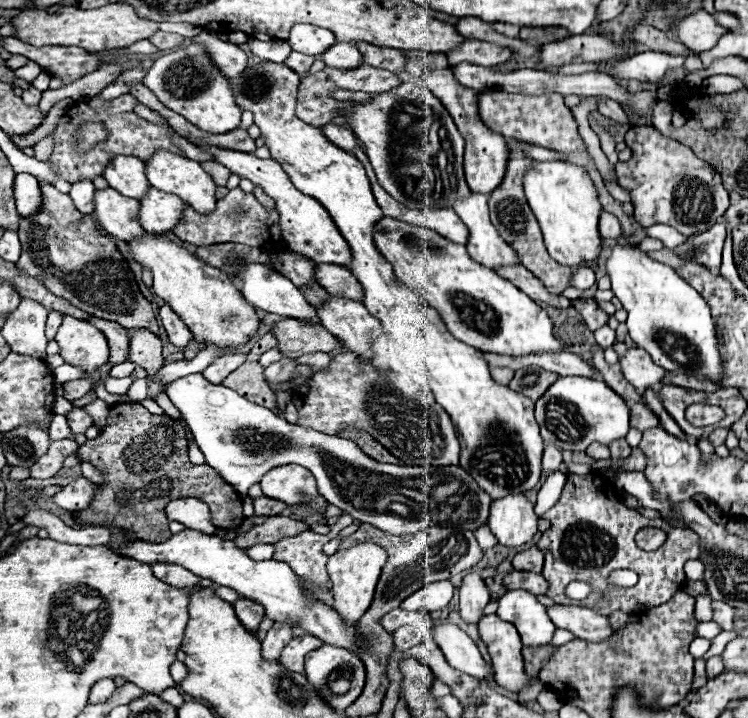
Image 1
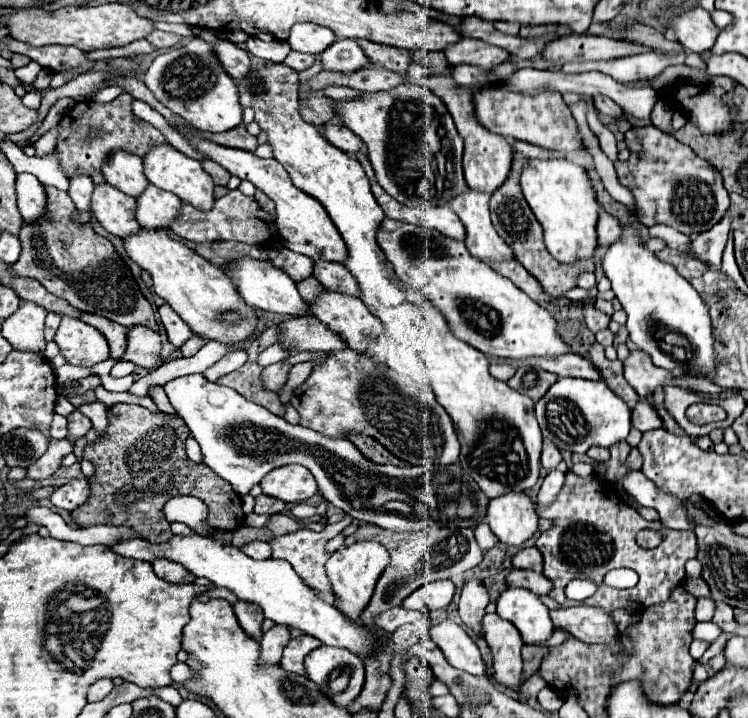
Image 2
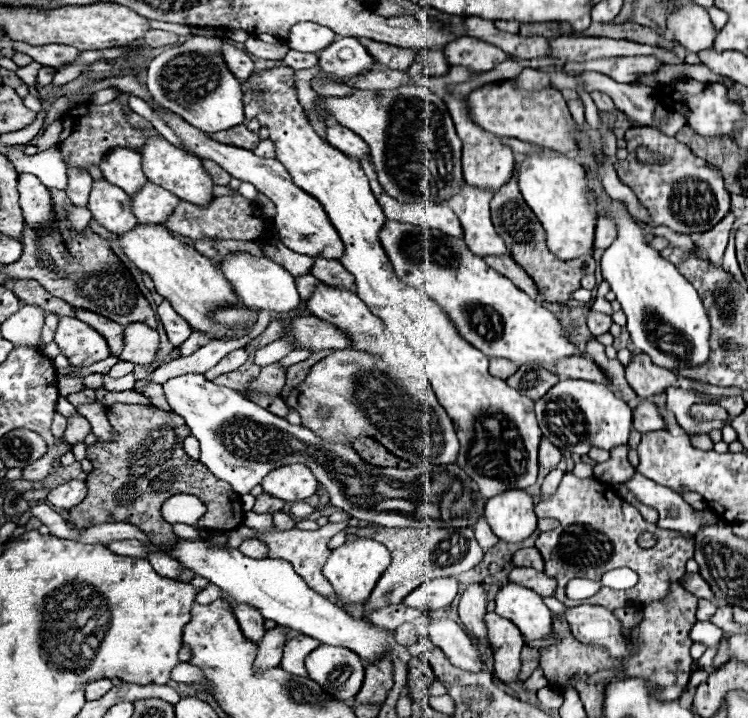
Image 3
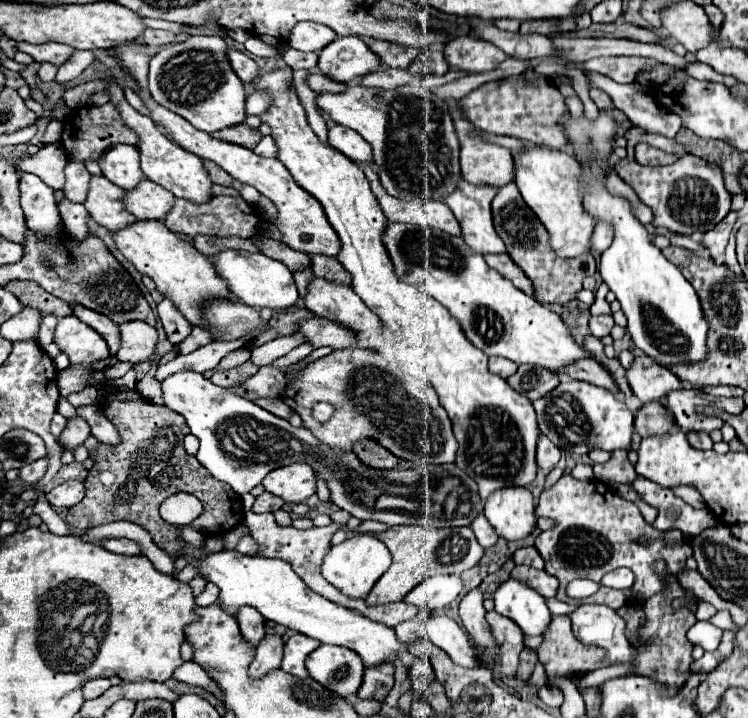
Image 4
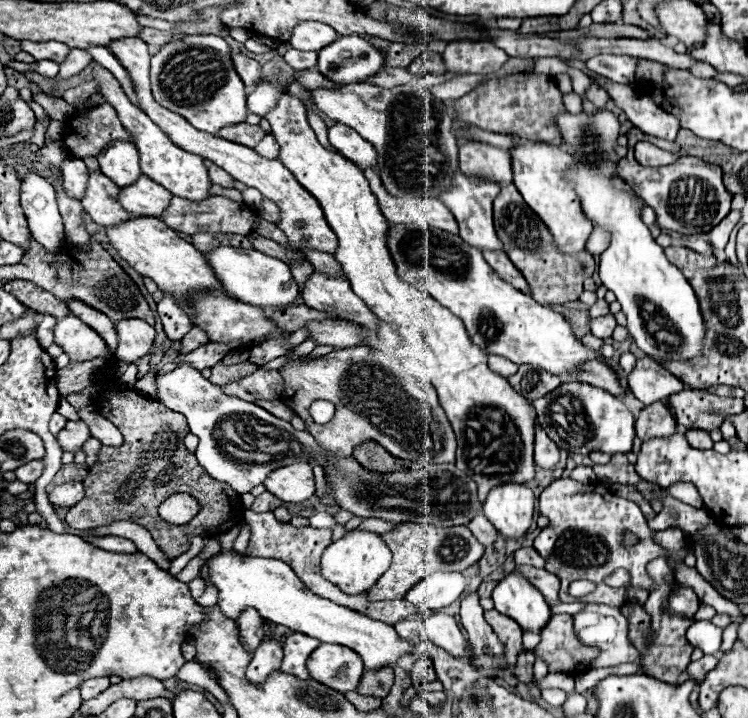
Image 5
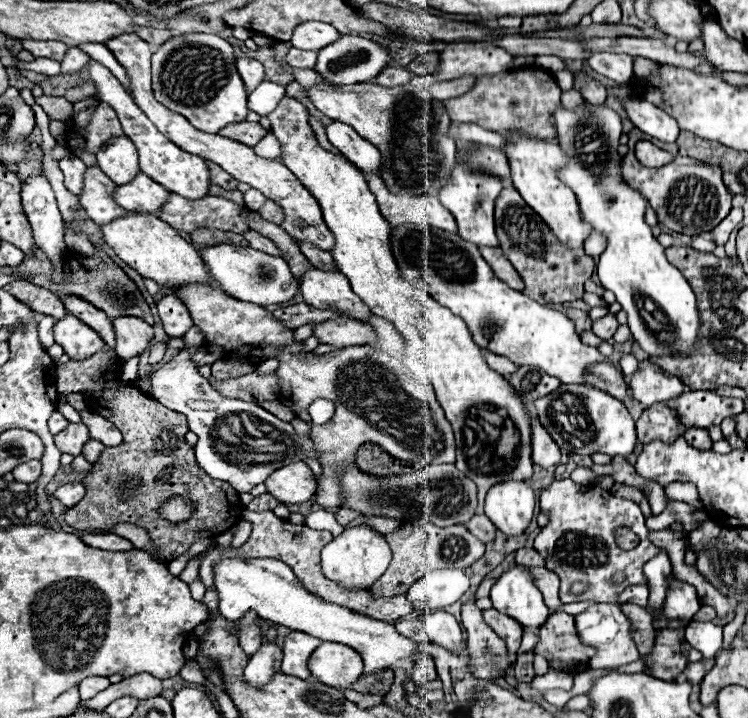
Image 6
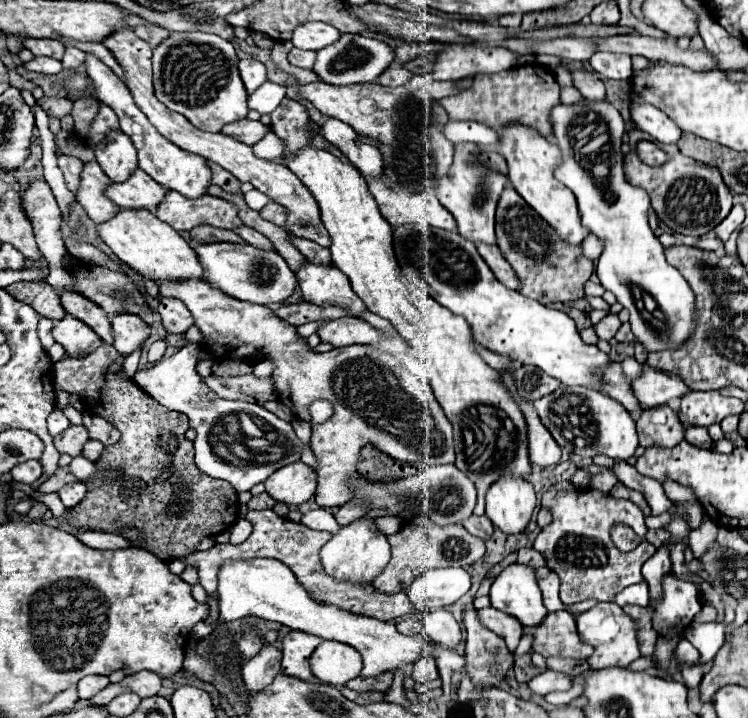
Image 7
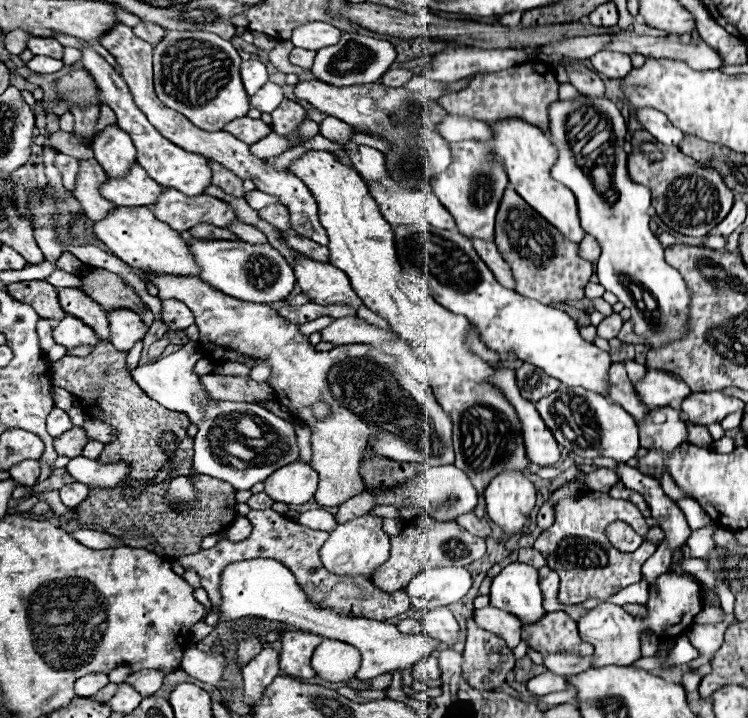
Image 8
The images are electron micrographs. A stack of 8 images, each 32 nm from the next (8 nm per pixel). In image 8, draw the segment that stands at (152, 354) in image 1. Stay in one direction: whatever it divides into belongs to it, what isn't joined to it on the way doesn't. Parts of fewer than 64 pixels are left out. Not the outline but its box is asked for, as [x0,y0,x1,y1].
[108,308,148,352]

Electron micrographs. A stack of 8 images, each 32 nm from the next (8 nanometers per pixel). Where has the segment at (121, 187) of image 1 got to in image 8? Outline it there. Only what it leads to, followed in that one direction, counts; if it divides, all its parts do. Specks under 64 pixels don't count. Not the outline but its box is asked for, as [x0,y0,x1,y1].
[92,124,134,176]

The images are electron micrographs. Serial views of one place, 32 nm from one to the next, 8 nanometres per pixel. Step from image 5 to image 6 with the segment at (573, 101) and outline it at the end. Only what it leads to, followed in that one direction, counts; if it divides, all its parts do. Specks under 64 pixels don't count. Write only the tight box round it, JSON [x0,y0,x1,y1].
[562,88,584,108]

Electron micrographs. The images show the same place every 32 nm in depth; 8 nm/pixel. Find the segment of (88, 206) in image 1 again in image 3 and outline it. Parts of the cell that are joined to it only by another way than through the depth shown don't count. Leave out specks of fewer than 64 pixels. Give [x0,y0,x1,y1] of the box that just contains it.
[66,166,92,206]

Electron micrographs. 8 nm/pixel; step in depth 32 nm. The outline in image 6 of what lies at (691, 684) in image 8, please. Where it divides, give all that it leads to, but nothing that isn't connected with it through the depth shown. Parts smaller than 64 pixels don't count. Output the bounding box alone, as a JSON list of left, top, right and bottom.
[684,658,714,686]

